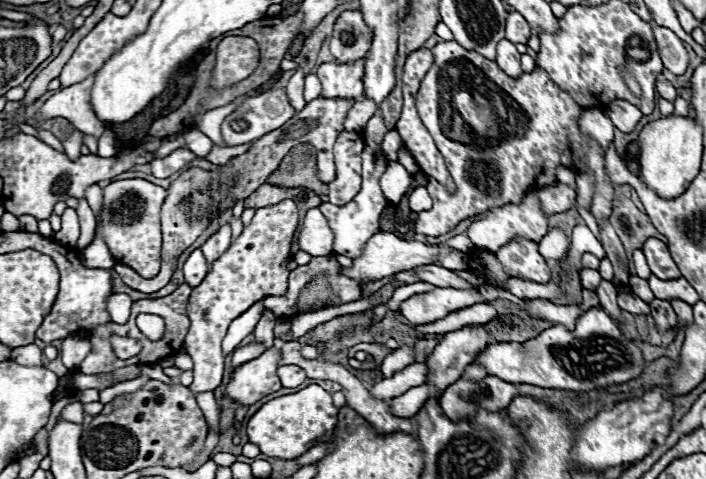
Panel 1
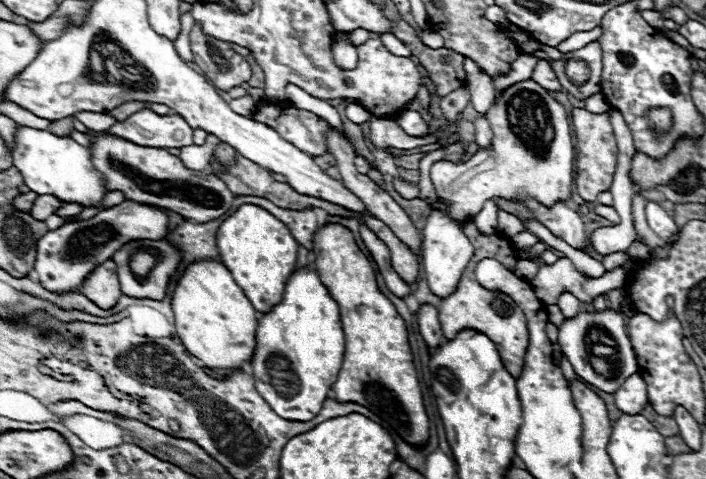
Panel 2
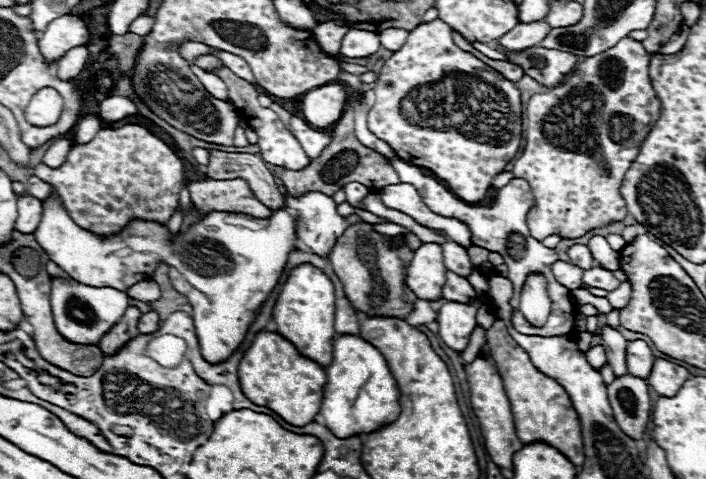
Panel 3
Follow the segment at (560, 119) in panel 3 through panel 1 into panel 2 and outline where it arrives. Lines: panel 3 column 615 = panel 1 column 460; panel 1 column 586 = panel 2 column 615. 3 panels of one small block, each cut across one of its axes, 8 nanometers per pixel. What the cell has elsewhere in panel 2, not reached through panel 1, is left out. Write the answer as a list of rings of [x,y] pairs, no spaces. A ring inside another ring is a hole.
[[[574,108],[574,136],[576,136],[576,190],[586,202],[594,202],[600,192],[610,190],[616,172],[616,138],[606,114],[590,114],[588,110]]]

